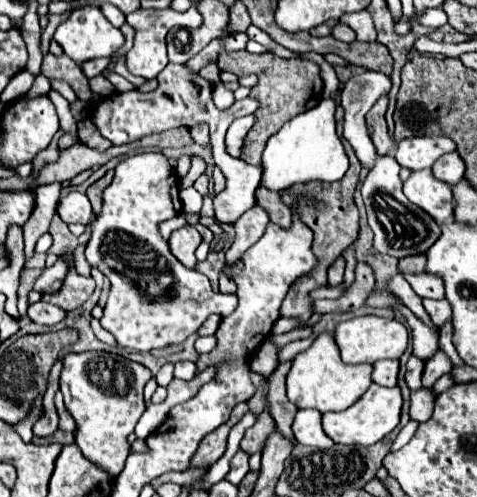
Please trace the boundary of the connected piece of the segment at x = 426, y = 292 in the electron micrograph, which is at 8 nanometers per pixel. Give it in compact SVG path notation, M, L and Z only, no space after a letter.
M424 270L422 274L402 272L402 276L420 298L444 298L444 280L438 274L430 274Z

